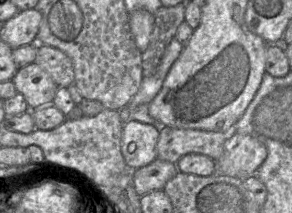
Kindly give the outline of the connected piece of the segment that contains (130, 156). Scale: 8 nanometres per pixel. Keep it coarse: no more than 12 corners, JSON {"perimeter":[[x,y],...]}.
{"perimeter":[[136,120],[123,125],[121,152],[138,169],[157,158],[159,130]]}

